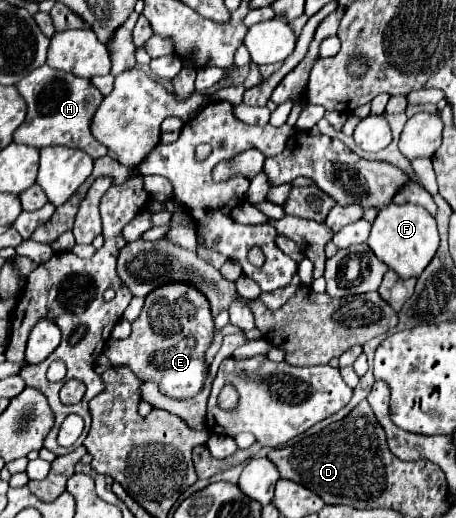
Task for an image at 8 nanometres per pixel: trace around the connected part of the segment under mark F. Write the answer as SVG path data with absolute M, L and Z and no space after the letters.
M389 203L377 213L367 245L389 269L393 269L399 277L409 279L409 277L419 277L433 259L439 247L439 233L433 215L425 207L417 207L413 203L405 205Z

